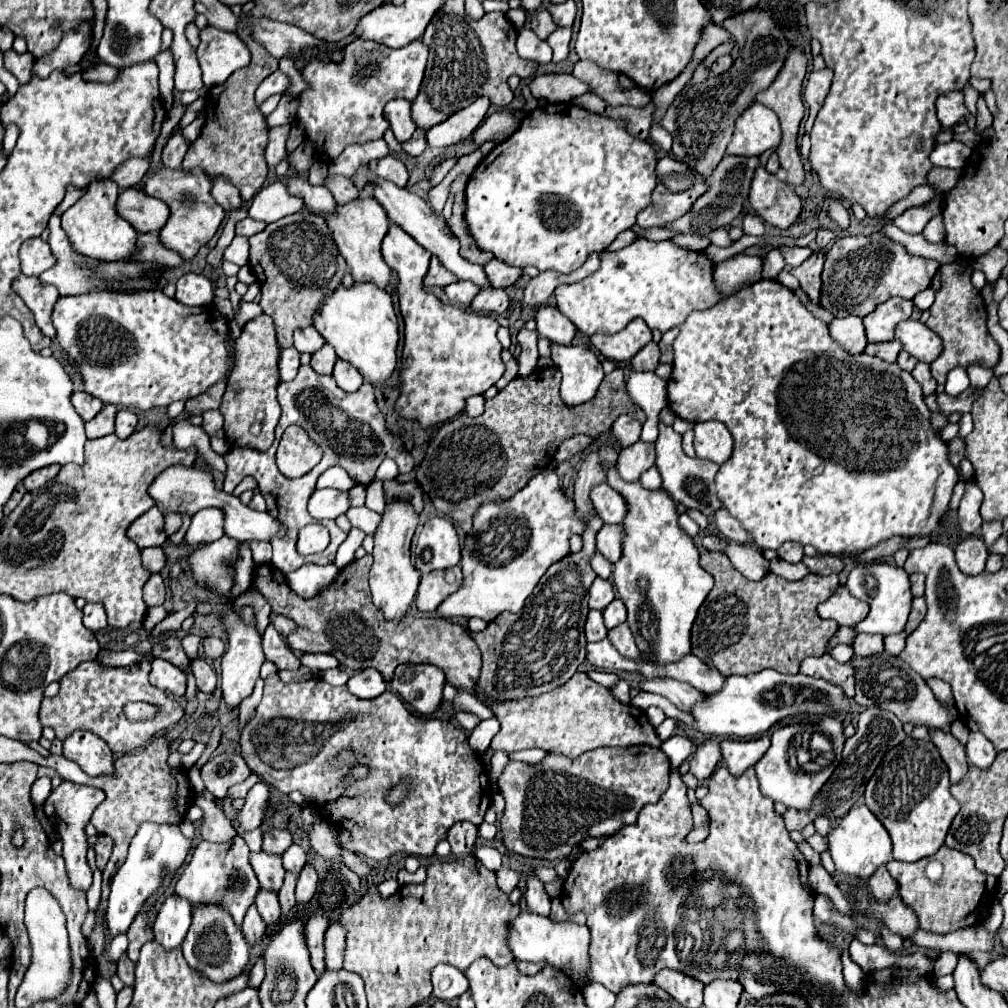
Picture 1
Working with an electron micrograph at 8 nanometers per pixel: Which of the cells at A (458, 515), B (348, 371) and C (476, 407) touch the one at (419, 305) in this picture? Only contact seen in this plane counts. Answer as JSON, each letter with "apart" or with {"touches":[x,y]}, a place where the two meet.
{"A":{"touches":[449,420]},"B":"apart","C":{"touches":[468,398]}}

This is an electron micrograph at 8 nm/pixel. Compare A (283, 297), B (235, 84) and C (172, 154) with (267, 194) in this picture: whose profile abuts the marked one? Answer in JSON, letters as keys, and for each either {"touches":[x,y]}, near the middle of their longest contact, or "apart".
{"A":{"touches":[284,216]},"B":{"touches":[257,192]},"C":"apart"}

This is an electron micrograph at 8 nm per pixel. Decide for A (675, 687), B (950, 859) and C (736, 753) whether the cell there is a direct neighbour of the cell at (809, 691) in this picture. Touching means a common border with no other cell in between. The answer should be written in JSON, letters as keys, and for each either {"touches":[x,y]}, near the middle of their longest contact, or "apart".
{"A":{"touches":[696,702]},"B":"apart","C":{"touches":[742,738]}}

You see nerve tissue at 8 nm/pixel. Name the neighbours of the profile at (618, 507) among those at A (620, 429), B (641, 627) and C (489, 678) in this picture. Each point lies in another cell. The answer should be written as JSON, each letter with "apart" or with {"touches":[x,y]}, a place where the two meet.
{"A":"apart","B":{"touches":[621,496]},"C":{"touches":[593,503]}}

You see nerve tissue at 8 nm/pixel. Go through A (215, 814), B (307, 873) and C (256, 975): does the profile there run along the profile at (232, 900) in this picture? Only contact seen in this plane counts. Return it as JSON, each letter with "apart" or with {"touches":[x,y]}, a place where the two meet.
{"A":{"touches":[220,842]},"B":"apart","C":"apart"}

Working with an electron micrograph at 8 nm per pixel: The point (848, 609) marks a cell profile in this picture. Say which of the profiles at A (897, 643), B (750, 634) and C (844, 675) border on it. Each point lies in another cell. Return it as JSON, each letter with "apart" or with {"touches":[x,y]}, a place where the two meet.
{"A":"apart","B":{"touches":[822,602]},"C":"apart"}

